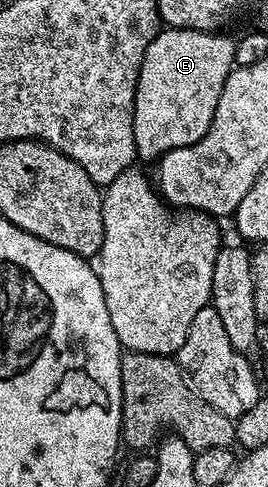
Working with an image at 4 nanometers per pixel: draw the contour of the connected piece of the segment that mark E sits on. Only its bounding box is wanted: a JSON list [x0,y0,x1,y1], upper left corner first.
[134,28,235,160]

